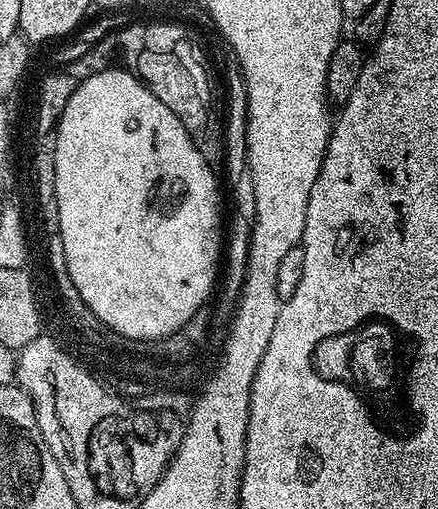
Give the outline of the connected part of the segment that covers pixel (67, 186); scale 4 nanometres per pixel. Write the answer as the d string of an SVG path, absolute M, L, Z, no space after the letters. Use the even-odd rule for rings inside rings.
M106 69L103 72L97 73L88 79L78 80L76 89L72 93L68 103L65 105L62 114L58 118L58 128L55 132L56 147L55 147L55 192L57 193L57 213L59 214L59 229L60 241L65 249L65 265L68 267L69 277L73 281L73 285L77 287L77 291L81 295L82 301L89 307L96 318L99 319L100 324L108 331L115 331L117 329L126 329L127 335L167 335L170 327L179 331L188 321L192 319L195 313L205 307L206 299L212 295L217 287L217 275L215 279L215 270L220 270L221 267L221 248L225 243L225 211L223 215L223 207L219 204L219 183L217 180L217 172L210 168L210 163L202 156L201 150L191 139L189 133L186 132L185 125L177 119L177 114L172 110L167 109L150 91L150 89L139 79L138 75L127 71L113 71L114 69Z

